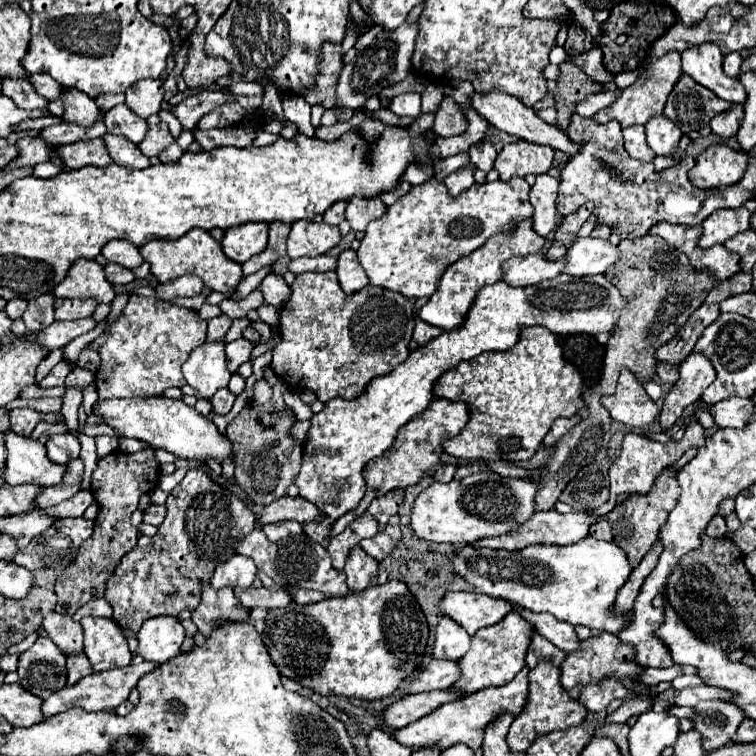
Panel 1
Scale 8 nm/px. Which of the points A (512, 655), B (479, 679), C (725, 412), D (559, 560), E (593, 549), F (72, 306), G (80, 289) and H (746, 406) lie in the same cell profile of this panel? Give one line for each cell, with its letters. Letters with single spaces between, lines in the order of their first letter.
A B
C H
D E
F
G

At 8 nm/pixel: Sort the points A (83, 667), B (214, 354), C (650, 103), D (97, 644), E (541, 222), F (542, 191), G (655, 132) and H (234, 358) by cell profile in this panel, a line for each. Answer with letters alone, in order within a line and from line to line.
A
B
C
D
E F
G
H

